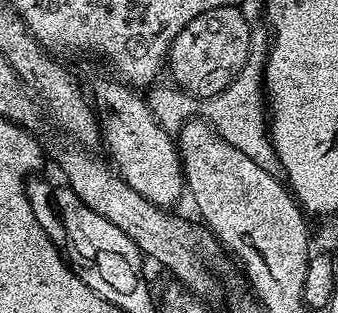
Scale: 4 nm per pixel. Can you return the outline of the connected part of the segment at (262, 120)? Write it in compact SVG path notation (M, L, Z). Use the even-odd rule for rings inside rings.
M258 31L251 32L251 51L244 67L236 78L224 91L209 98L203 105L203 118L211 123L212 127L234 149L242 149L254 165L262 165L262 169L275 172L278 164L276 162L276 150L272 144L270 134L270 123L266 118L266 96L264 94L264 64L268 53L269 44L266 42L266 35Z

